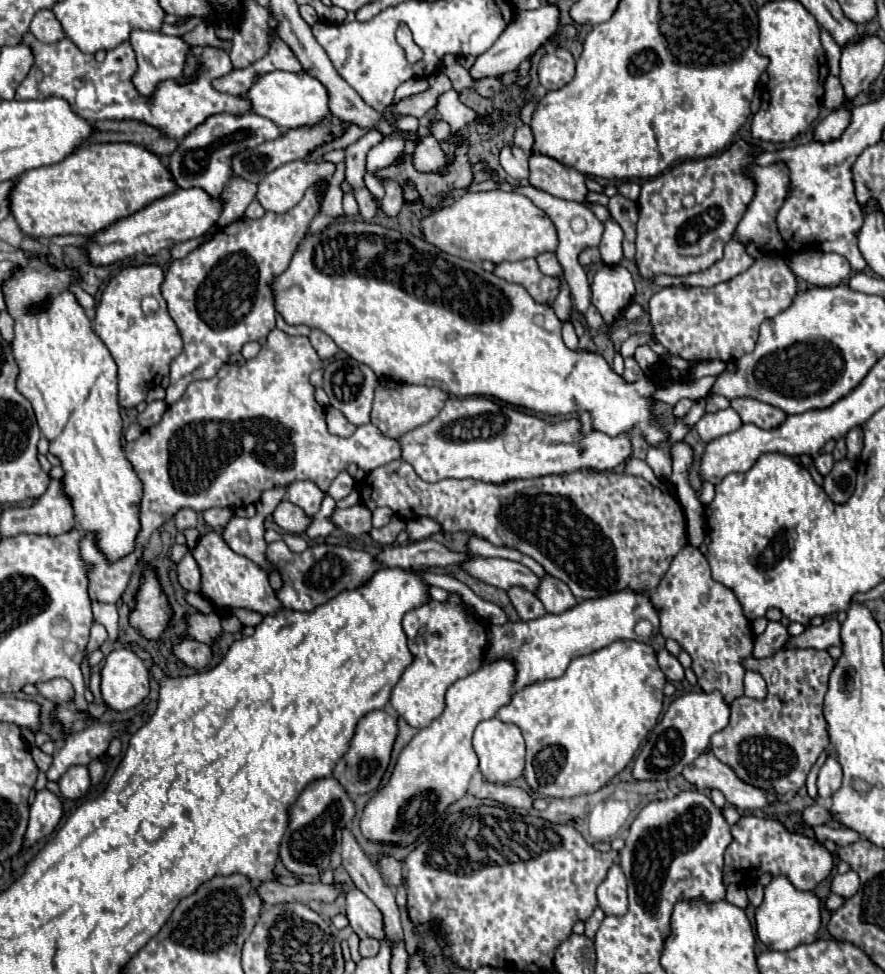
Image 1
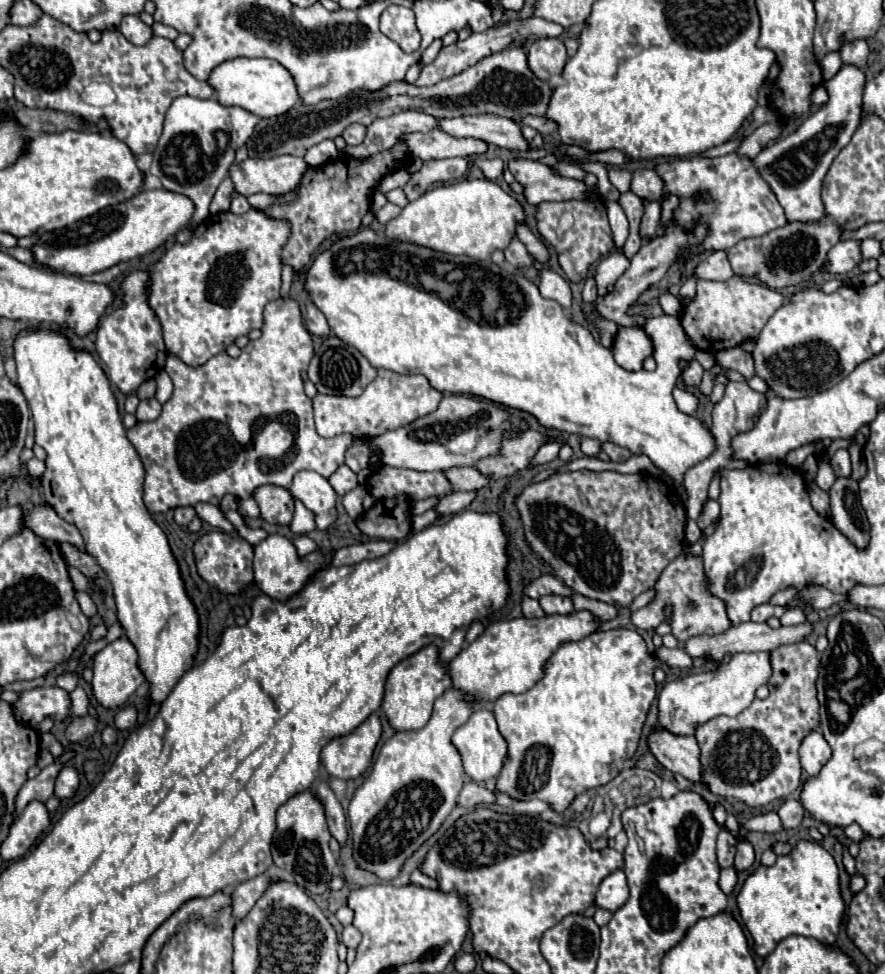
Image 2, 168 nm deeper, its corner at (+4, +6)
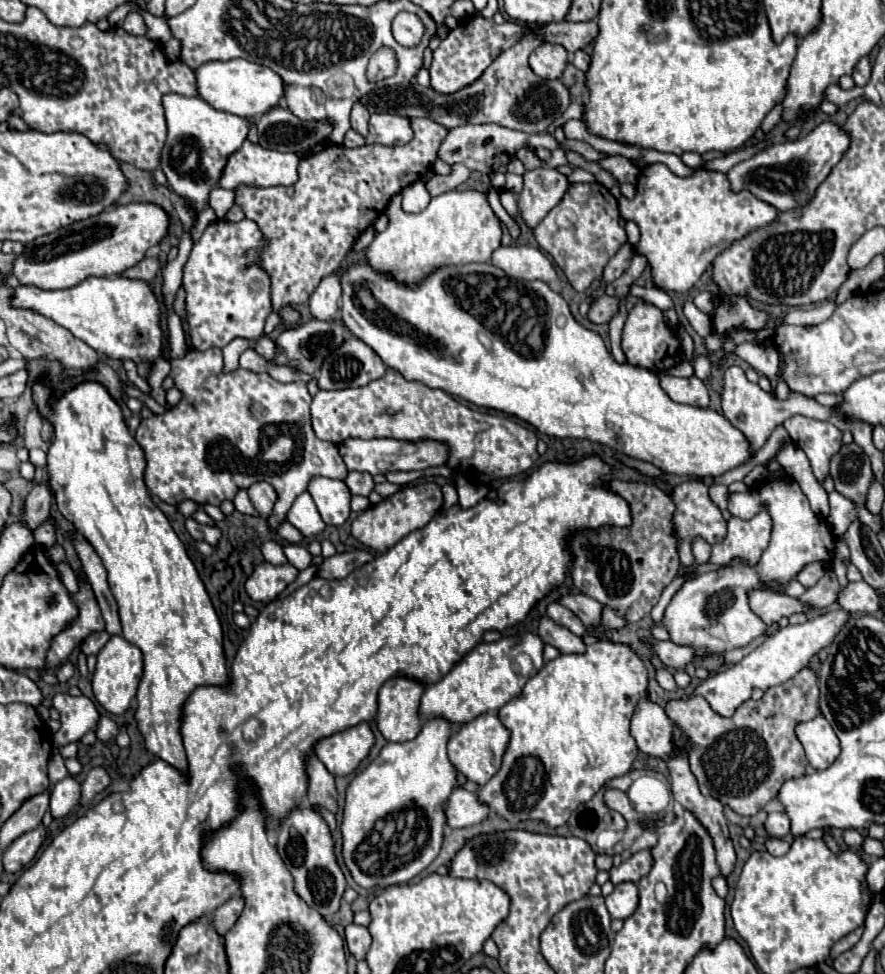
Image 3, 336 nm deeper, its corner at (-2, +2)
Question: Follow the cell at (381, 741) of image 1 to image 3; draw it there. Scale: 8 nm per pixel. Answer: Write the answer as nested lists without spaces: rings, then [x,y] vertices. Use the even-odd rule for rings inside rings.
[[[366,722],[320,738],[314,744],[314,754],[322,760],[330,774],[348,776],[366,758],[374,744],[374,734]]]

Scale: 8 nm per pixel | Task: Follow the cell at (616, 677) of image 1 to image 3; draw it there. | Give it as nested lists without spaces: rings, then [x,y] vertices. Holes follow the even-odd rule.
[[[594,642],[586,648],[586,654],[560,654],[544,664],[544,668],[526,682],[522,694],[498,710],[500,722],[510,730],[510,742],[500,770],[480,788],[478,802],[486,804],[510,824],[540,820],[552,828],[564,826],[570,814],[588,802],[610,778],[624,776],[630,770],[638,752],[630,736],[630,718],[636,702],[646,696],[646,688],[646,666],[636,652],[624,644]]]

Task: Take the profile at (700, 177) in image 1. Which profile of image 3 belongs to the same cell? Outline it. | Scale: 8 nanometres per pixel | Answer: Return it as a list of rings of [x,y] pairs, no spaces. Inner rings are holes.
[[[600,296],[598,302],[590,306],[590,310],[588,310],[588,320],[590,320],[592,324],[604,324],[604,322],[610,322],[610,318],[616,314],[616,310],[618,310],[616,298]]]

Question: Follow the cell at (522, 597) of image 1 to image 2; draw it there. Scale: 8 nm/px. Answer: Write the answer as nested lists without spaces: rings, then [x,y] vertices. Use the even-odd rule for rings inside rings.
[[[522,596],[520,606],[522,606],[522,614],[524,614],[526,618],[540,618],[540,616],[544,616],[544,610],[540,608],[538,600],[532,600],[532,598],[528,598],[528,596]]]

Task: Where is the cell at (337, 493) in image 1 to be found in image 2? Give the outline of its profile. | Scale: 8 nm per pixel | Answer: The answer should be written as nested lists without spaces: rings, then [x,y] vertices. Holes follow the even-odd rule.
[[[342,464],[342,466],[328,478],[328,482],[330,482],[330,486],[334,488],[334,492],[336,492],[340,498],[342,498],[346,492],[350,492],[352,488],[358,486],[356,474],[354,474],[346,464]]]

